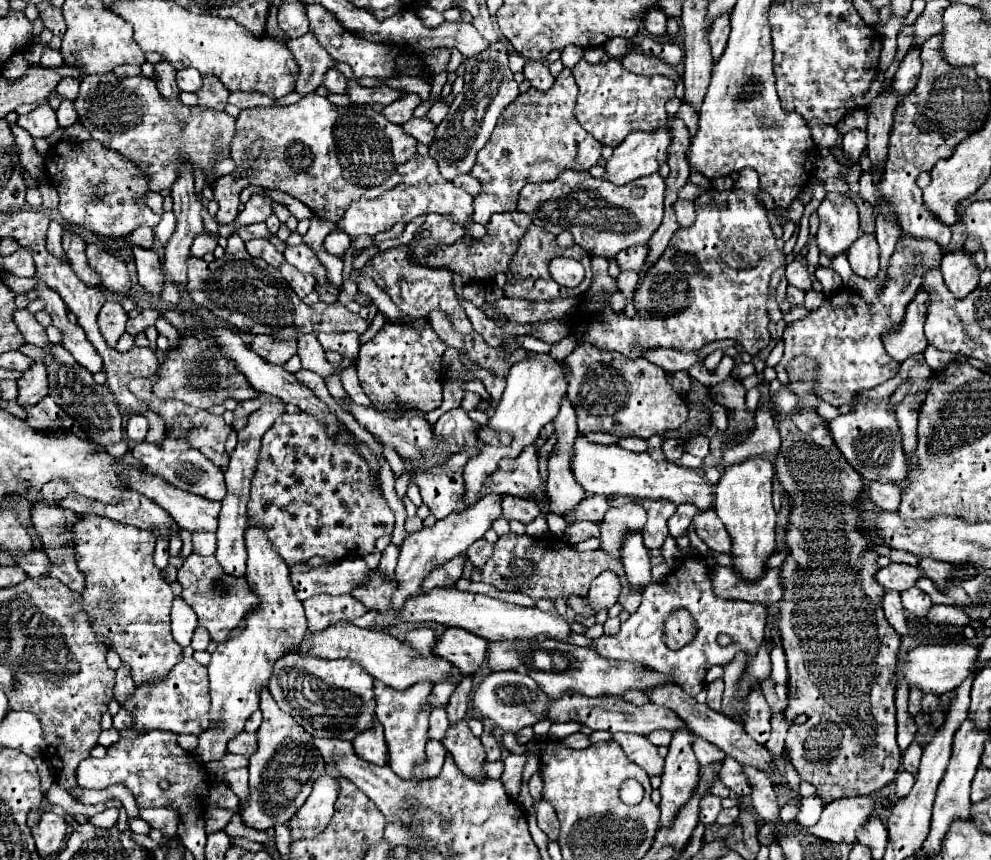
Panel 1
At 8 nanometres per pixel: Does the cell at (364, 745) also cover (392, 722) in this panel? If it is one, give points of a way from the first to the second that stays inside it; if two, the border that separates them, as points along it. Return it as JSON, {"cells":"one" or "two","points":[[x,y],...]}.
{"cells":"two","points":[[374,717],[378,718],[378,721],[382,724],[382,729],[384,729],[384,737],[386,740],[386,745],[388,746],[387,764]]}

